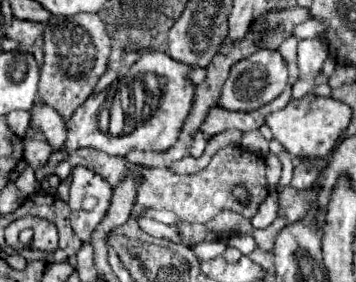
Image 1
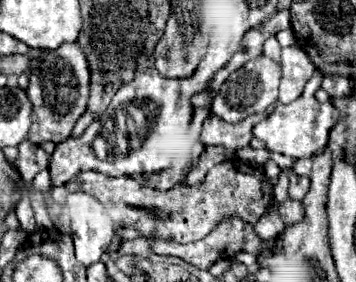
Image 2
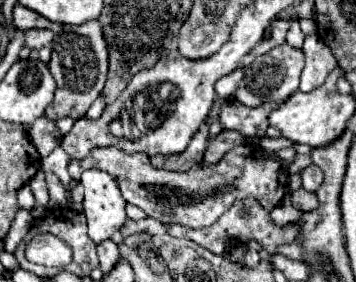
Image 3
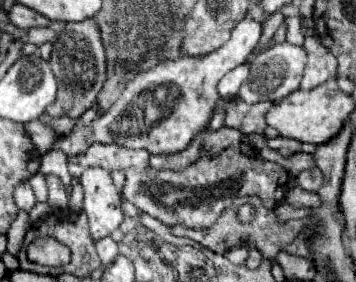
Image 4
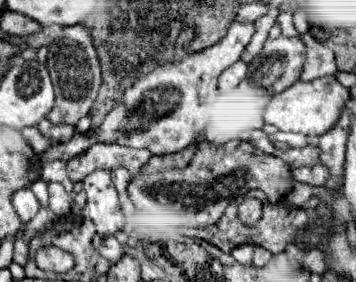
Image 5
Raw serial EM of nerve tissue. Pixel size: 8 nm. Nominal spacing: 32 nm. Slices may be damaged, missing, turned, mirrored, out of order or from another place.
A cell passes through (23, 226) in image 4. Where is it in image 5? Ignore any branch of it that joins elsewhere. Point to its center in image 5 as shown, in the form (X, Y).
(21, 250)

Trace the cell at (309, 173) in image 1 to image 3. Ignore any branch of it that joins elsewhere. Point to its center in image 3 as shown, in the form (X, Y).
(312, 177)

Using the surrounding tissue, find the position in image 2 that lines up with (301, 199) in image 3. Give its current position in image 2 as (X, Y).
(287, 209)

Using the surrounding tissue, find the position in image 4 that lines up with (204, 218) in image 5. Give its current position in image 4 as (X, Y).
(200, 219)

